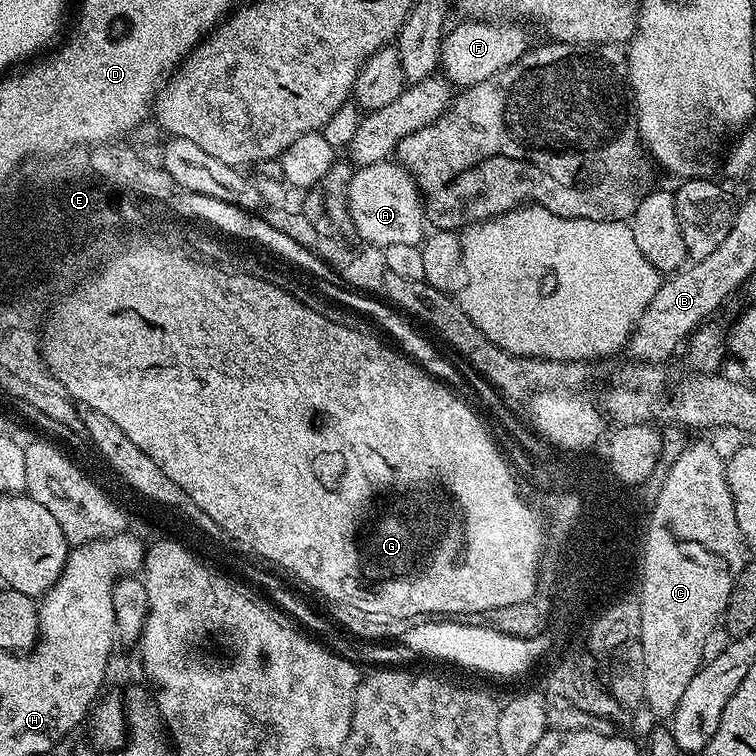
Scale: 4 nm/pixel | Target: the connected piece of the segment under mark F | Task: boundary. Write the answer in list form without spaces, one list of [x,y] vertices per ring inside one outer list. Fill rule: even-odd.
[[[468,20],[457,28],[449,27],[441,46],[439,67],[449,84],[466,89],[471,84],[486,82],[498,70],[506,70],[530,51],[528,32],[520,22],[485,22]]]

